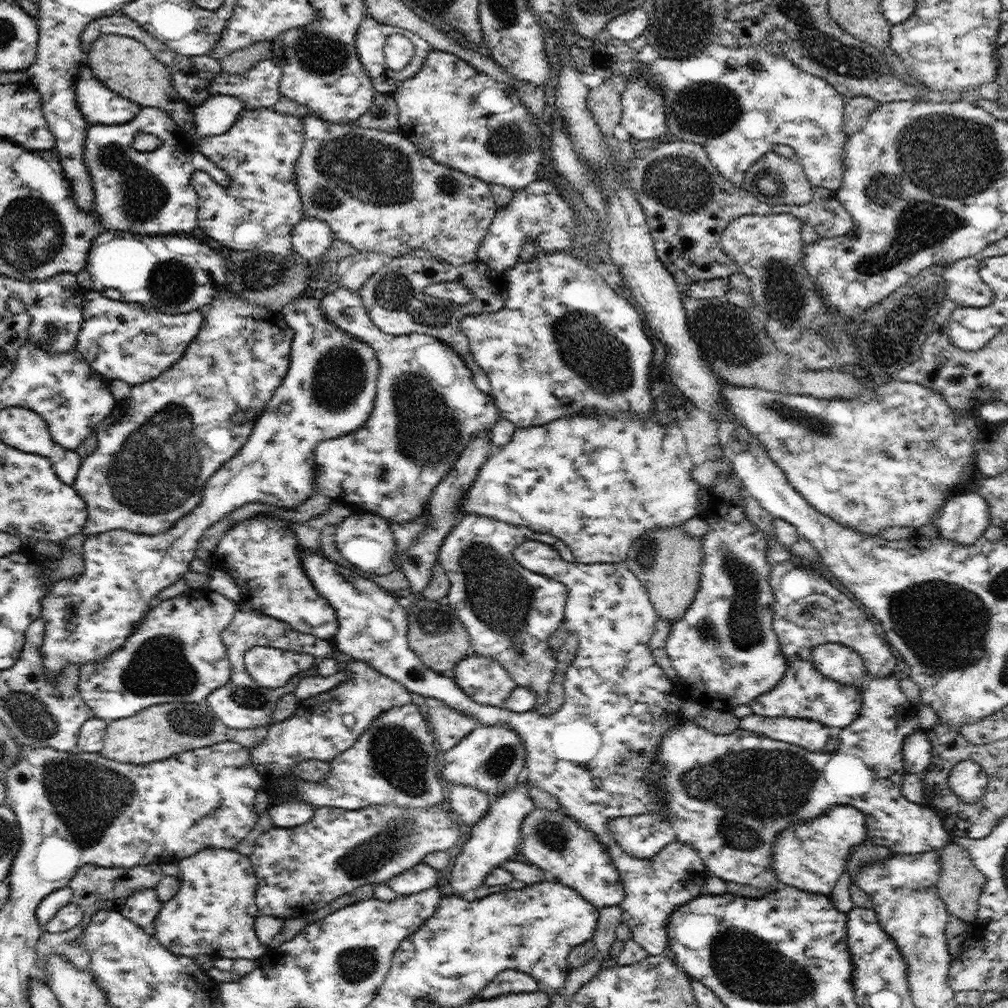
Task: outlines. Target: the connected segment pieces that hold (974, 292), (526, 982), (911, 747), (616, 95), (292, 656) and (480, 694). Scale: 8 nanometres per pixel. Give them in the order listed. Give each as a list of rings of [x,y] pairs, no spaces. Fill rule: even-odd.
[[[980,256],[966,257],[950,263],[943,270],[944,300],[950,299],[955,306],[973,308],[984,308],[992,304],[993,292],[979,275],[979,264],[981,264]]]
[[[506,969],[504,972],[498,973],[494,980],[482,990],[480,998],[486,1000],[510,992],[528,993],[536,990],[539,990],[537,982],[530,974],[514,969]]]
[[[925,730],[906,736],[903,742],[903,759],[909,774],[924,773],[932,762],[932,745]]]
[[[604,81],[597,88],[589,90],[587,105],[600,130],[607,136],[613,136],[614,128],[620,124],[623,113],[621,94],[613,88],[612,84]]]
[[[255,646],[245,652],[245,667],[254,682],[275,689],[284,686],[295,674],[310,670],[315,657],[277,646]]]
[[[473,652],[453,668],[450,676],[474,701],[500,708],[517,687],[499,662]]]

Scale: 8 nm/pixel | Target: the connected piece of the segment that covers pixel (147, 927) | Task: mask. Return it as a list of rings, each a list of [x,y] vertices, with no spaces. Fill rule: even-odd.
[[[145,888],[135,890],[128,900],[124,902],[124,908],[120,909],[126,918],[141,926],[148,934],[154,935],[153,922],[157,919],[163,903],[158,899],[157,890]]]

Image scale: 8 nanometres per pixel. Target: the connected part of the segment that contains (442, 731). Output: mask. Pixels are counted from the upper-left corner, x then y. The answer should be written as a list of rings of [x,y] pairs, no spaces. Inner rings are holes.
[[[425,697],[421,702],[439,751],[445,753],[454,748],[473,728],[480,726],[477,718],[454,710],[441,700]]]

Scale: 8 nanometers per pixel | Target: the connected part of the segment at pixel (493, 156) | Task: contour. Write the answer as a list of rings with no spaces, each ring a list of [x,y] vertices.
[[[433,49],[433,51],[429,54],[429,56],[426,57],[426,62],[424,63],[424,66],[420,69],[420,72],[417,72],[414,78],[406,78],[404,81],[400,80],[400,87],[398,87],[398,89],[396,89],[396,91],[392,95],[395,98],[395,101],[397,102],[397,107],[399,110],[399,125],[400,125],[399,132],[406,138],[408,138],[410,142],[413,142],[420,149],[420,152],[422,154],[425,154],[430,158],[433,158],[436,162],[439,162],[440,164],[445,164],[450,168],[461,170],[464,174],[467,174],[468,176],[475,176],[476,178],[479,178],[480,180],[483,180],[484,182],[487,182],[490,185],[501,184],[506,188],[511,188],[512,190],[516,191],[518,189],[522,190],[523,188],[526,188],[526,186],[532,184],[532,182],[534,182],[537,179],[536,172],[538,172],[538,166],[540,166],[540,162],[542,162],[542,154],[543,154],[542,138],[545,138],[543,136],[542,131],[540,131],[541,129],[538,127],[538,123],[541,121],[541,118],[538,118],[538,122],[533,124],[533,118],[531,117],[531,112],[527,109],[527,106],[524,104],[524,101],[522,100],[521,97],[521,93],[519,93],[519,91],[516,88],[512,87],[510,84],[501,83],[494,80],[494,77],[484,74],[481,70],[476,70],[476,68],[470,66],[465,60],[462,60],[459,56],[456,56],[455,54],[450,54],[442,50]]]

